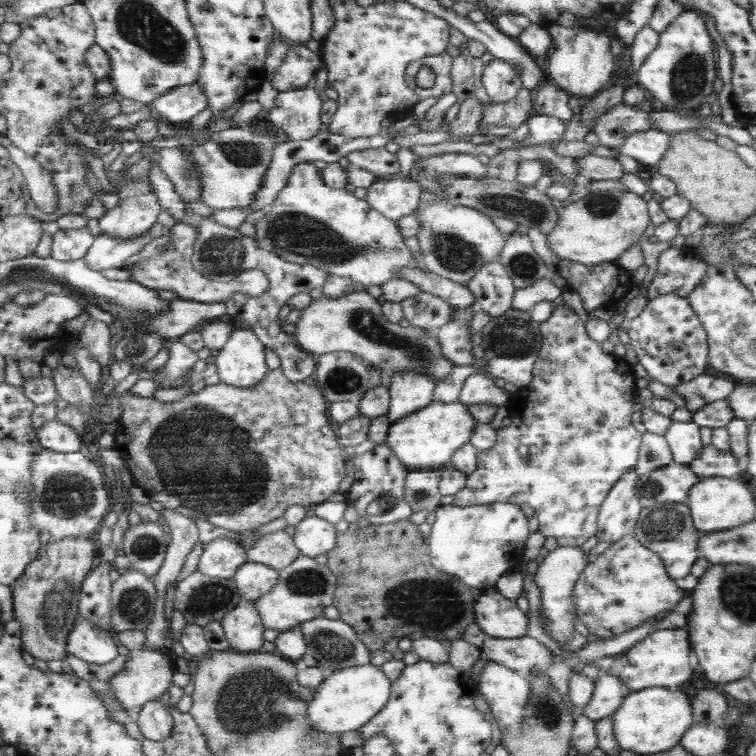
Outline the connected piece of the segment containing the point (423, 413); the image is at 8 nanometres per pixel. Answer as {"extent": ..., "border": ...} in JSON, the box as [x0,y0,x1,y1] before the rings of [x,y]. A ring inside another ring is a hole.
{"extent":[384,400,479,472],"border":[[[460,400],[452,403],[433,402],[420,411],[410,414],[404,419],[396,420],[392,425],[389,425],[384,442],[389,445],[389,448],[393,449],[395,456],[410,472],[421,471],[422,469],[441,469],[443,464],[452,462],[454,454],[459,448],[470,442],[477,423],[479,422],[469,412],[468,405]]]}

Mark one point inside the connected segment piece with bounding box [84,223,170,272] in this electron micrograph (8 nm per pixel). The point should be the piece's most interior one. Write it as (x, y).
(107, 253)

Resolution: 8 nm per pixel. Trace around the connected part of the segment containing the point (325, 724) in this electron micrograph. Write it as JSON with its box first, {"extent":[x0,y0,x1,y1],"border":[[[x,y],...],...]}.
{"extent":[308,665,394,735],"border":[[[378,665],[356,666],[328,673],[327,678],[316,689],[316,695],[308,706],[309,719],[321,733],[342,735],[344,732],[359,731],[386,707],[394,686]]]}

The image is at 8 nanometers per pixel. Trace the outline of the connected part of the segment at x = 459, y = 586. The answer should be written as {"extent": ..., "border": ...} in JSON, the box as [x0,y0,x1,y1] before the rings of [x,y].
{"extent":[326,520,484,653],"border":[[[411,520],[338,532],[337,548],[329,552],[327,557],[326,564],[338,577],[338,590],[335,591],[336,601],[333,605],[372,653],[382,650],[393,638],[401,639],[419,633],[422,637],[435,640],[461,639],[467,627],[476,623],[475,603],[484,589],[471,588],[460,578],[435,568],[429,540],[421,536],[419,526]]]}

